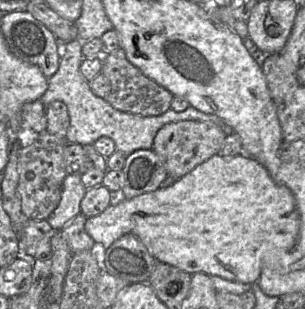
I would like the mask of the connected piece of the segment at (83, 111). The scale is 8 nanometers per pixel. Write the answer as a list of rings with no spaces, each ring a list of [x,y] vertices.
[[[79,39],[67,44],[61,44],[59,67],[56,73],[49,78],[48,88],[39,99],[45,109],[53,101],[62,101],[67,106],[70,119],[66,134],[68,143],[93,145],[97,139],[105,136],[115,142],[116,151],[121,152],[127,157],[136,150],[152,149],[156,133],[167,123],[184,120],[213,122],[218,124],[227,135],[234,133],[233,129],[220,117],[206,114],[191,106],[182,112],[169,109],[165,113],[157,116],[140,116],[114,108],[106,99],[100,98],[92,92],[90,82],[85,80],[81,74],[80,64],[84,59],[82,44],[83,42]]]

